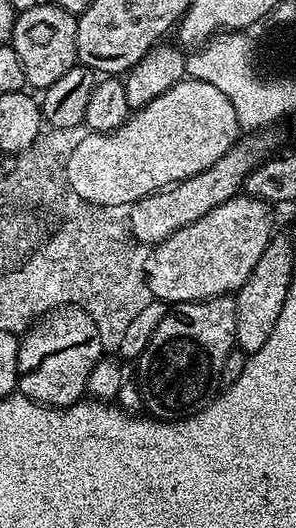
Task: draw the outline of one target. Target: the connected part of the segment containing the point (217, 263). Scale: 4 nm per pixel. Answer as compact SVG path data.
M237 196L210 208L210 212L194 220L194 224L186 224L186 228L178 228L166 240L155 243L144 259L145 280L153 299L167 304L204 302L207 298L228 296L239 290L274 237L272 214L268 210L271 210L269 203L262 198Z

